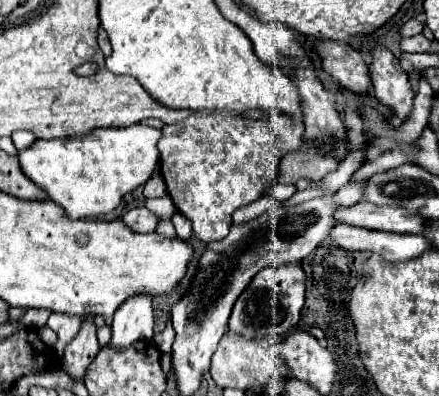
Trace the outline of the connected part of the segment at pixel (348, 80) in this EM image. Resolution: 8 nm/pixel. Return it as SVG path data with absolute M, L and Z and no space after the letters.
M317 41L317 53L323 69L345 89L365 95L371 87L369 67L349 43L341 41Z

